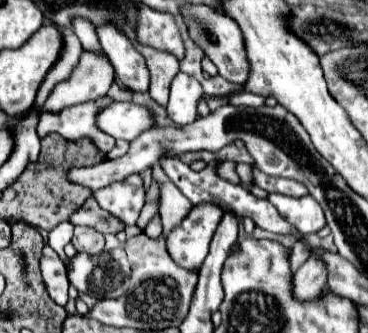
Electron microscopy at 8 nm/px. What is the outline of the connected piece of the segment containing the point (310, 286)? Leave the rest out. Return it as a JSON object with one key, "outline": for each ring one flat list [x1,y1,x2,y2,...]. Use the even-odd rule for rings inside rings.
{"outline":[[309,255,309,259,295,271,295,297,299,301,307,301,317,297,327,285,327,263,317,255]]}

